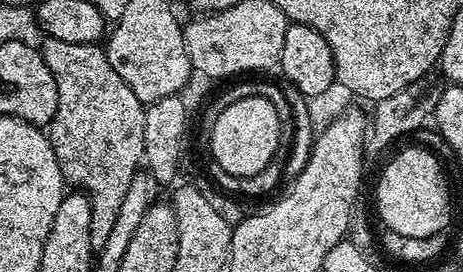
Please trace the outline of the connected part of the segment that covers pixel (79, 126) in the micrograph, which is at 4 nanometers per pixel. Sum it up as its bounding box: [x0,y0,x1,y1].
[40,39,146,250]

